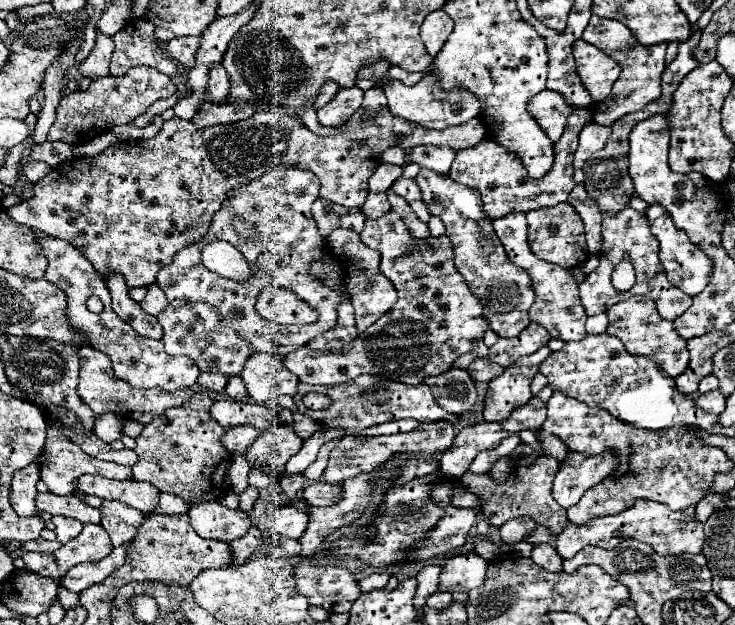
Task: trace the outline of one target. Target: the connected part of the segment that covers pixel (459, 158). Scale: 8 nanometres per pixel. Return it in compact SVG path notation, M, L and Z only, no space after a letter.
M574 111L568 121L566 121L566 129L562 133L562 137L554 143L554 165L552 169L538 181L532 181L528 177L528 171L520 165L518 155L514 155L512 151L504 149L502 145L498 145L494 139L484 139L480 141L476 147L470 149L462 149L456 153L452 167L448 171L448 175L452 175L454 181L476 189L482 197L482 209L486 213L486 217L490 219L500 219L506 217L512 211L534 211L534 209L542 209L542 207L554 207L562 201L568 199L570 191L574 189L574 167L572 167L572 157L574 151L578 147L578 131L592 121L592 113L590 111Z

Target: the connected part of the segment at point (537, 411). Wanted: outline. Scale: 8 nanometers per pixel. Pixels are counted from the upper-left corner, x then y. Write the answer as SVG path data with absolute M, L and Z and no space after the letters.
M534 396L526 405L522 405L512 411L510 419L502 421L502 425L506 427L506 431L522 431L522 429L530 429L530 431L538 431L542 427L542 423L546 419L546 405Z

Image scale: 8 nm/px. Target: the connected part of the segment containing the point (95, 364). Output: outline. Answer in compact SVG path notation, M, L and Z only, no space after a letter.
M80 347L80 383L78 383L78 395L82 401L94 411L94 413L116 413L124 419L134 419L142 425L148 425L154 417L162 415L170 407L178 407L190 399L192 389L186 391L154 391L154 389L134 389L128 383L120 383L114 379L110 371L110 359L102 355L100 351L94 351L92 347Z

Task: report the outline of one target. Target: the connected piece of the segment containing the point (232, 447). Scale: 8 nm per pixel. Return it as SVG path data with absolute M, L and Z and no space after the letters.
M232 427L222 437L222 445L230 455L238 455L238 453L244 453L258 435L260 431L254 427Z

